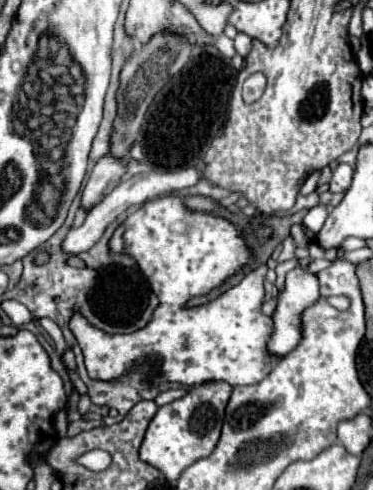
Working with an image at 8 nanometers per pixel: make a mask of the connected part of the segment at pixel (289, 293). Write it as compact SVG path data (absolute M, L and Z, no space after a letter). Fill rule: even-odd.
M289 271L287 273L287 279L285 279L285 287L283 291L277 295L277 305L275 305L275 311L271 315L273 319L273 333L267 341L267 353L273 357L273 359L281 359L285 357L287 353L291 353L299 341L301 341L301 335L303 335L303 325L301 325L301 317L303 317L303 311L311 305L315 305L315 301L319 299L319 281L317 281L317 275L309 273L309 271Z

